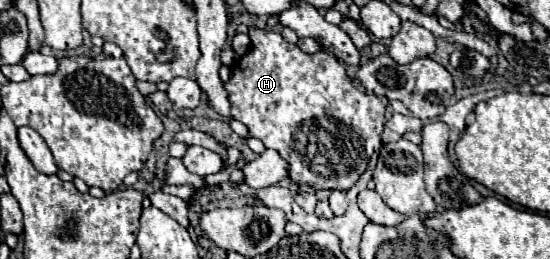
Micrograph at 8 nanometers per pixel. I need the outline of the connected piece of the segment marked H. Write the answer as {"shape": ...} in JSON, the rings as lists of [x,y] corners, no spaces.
{"shape":[[[254,26],[254,28],[250,28],[248,36],[250,36],[250,42],[252,42],[250,52],[246,52],[242,58],[238,58],[238,62],[232,66],[232,78],[224,84],[224,88],[228,92],[228,100],[232,104],[232,116],[248,126],[252,138],[260,138],[266,148],[274,148],[274,150],[280,152],[282,158],[286,158],[286,162],[290,164],[290,180],[298,182],[300,186],[312,186],[316,190],[320,190],[320,188],[326,188],[326,190],[350,190],[358,182],[358,178],[364,174],[364,170],[368,166],[368,160],[374,154],[374,150],[378,150],[382,146],[380,136],[382,136],[384,122],[386,122],[386,118],[384,118],[386,106],[376,96],[360,92],[352,84],[352,80],[348,78],[344,64],[340,64],[334,54],[330,54],[326,50],[316,52],[316,54],[306,54],[296,44],[286,42],[280,32],[274,32],[274,30],[268,30],[268,28],[256,28]]]}

